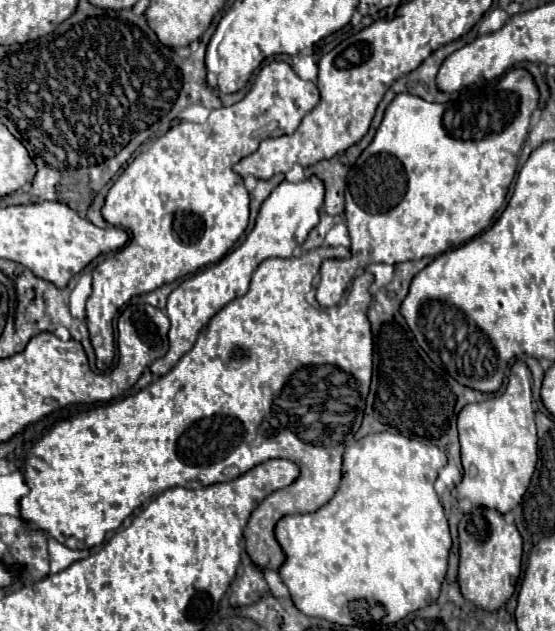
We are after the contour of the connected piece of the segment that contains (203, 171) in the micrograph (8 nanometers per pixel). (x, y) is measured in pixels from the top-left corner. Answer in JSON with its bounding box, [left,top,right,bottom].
[86,62,320,372]

